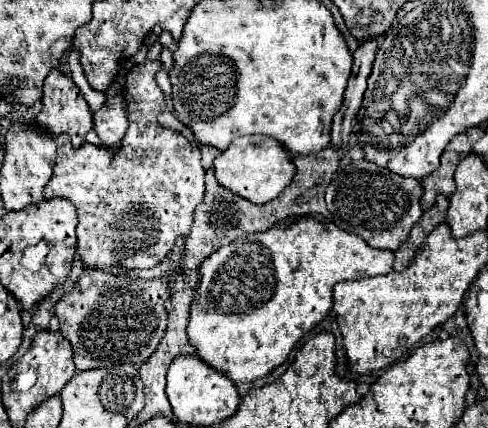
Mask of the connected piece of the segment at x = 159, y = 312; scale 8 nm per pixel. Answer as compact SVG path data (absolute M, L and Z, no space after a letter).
M85 268L77 288L63 296L63 300L55 306L59 330L73 346L77 370L83 372L119 364L135 364L139 368L147 362L167 328L167 300L169 290L161 278L141 280Z

